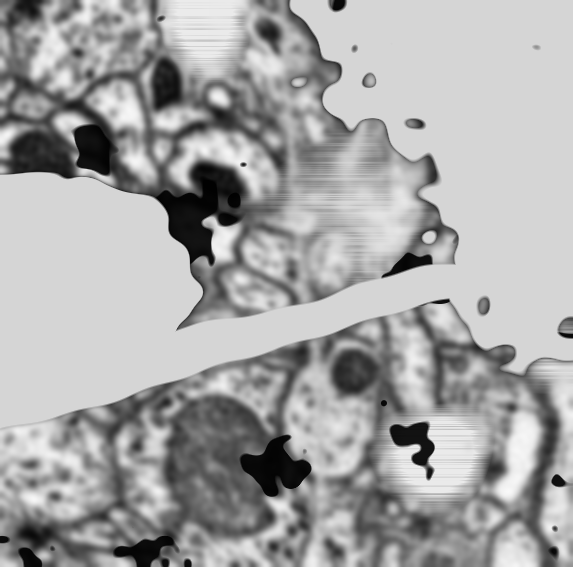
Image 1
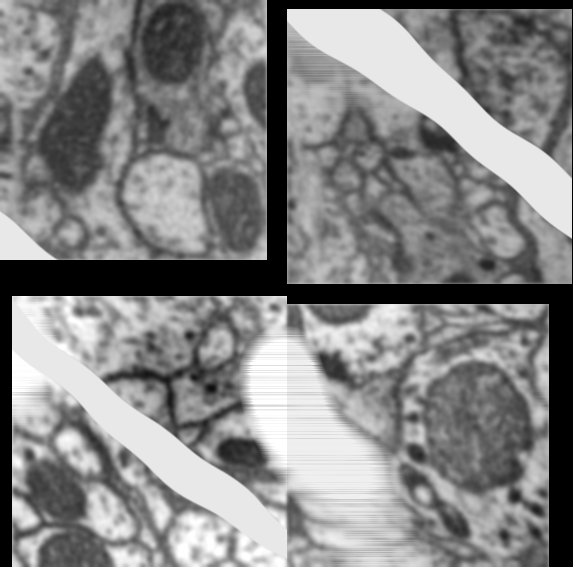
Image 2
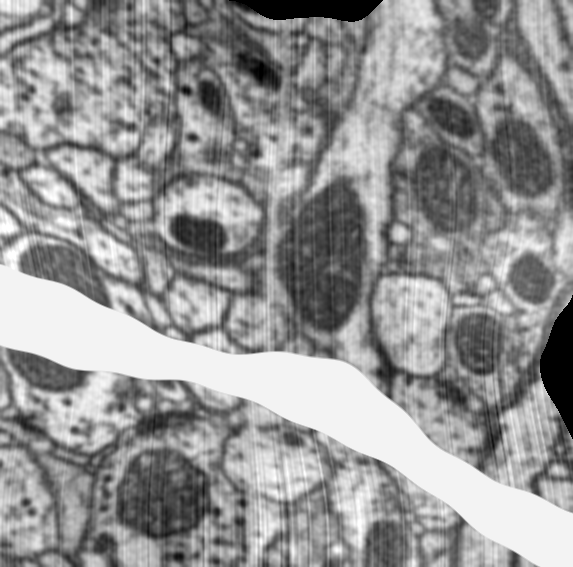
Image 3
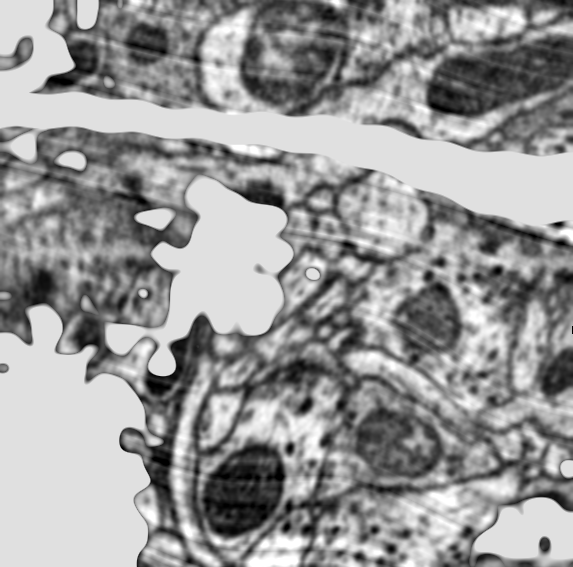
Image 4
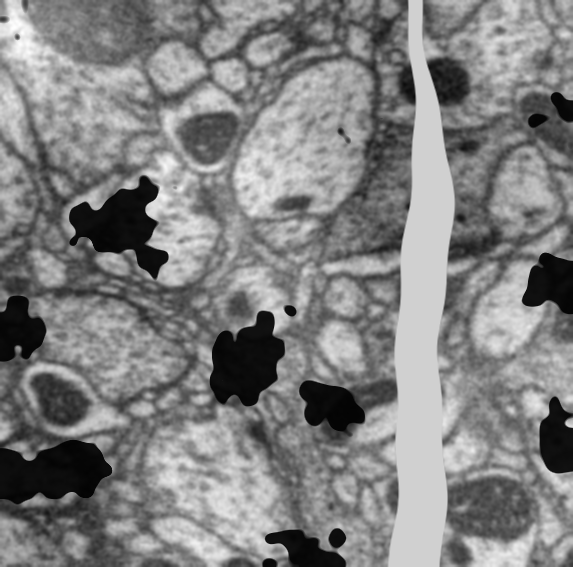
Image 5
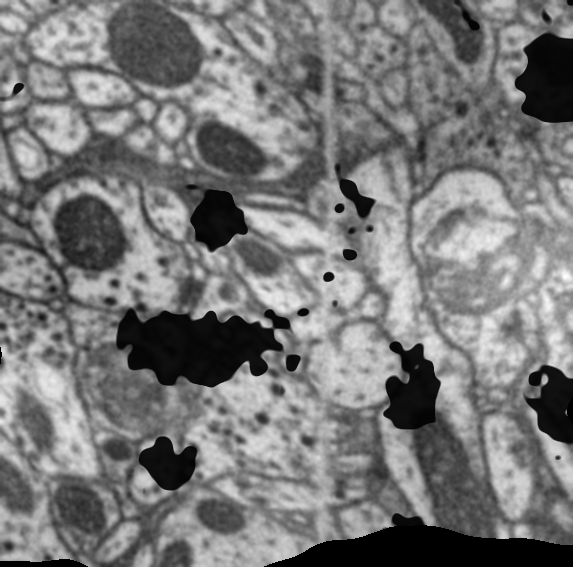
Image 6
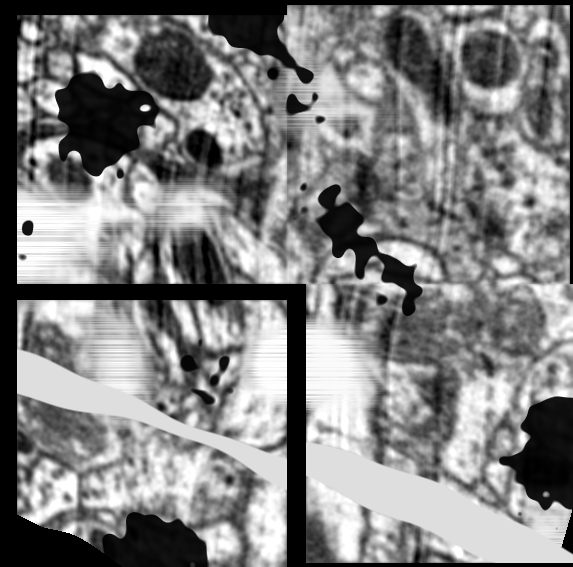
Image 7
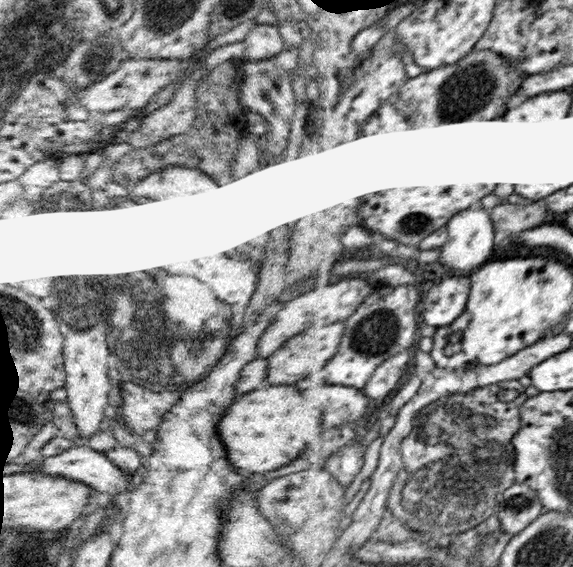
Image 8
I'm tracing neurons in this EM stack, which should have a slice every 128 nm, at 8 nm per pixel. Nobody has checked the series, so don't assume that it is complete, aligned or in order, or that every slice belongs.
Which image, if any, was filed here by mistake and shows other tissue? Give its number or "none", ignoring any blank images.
5

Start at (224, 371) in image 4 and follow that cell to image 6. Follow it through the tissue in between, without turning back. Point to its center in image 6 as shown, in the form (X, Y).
(216, 260)

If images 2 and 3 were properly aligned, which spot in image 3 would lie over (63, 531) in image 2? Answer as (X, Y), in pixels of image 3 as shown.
(43, 241)

